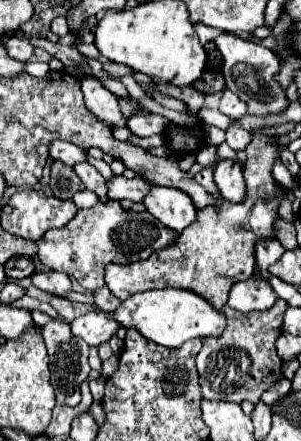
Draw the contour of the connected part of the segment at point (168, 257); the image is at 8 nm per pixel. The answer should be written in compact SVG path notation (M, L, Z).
M270 136L252 138L252 142L248 144L248 150L246 150L246 156L248 156L248 160L244 164L244 176L246 176L246 186L248 186L248 198L236 206L232 206L230 202L222 202L220 212L216 212L212 208L198 210L196 222L192 222L192 226L184 228L172 246L156 250L148 260L140 260L140 262L128 264L128 266L108 264L106 266L106 286L116 298L124 300L130 294L144 292L144 290L156 290L156 288L182 288L182 290L200 294L206 302L210 302L212 306L216 306L216 310L220 310L228 300L230 288L236 282L248 280L252 276L254 244L258 238L272 238L272 222L278 218L280 188L272 178L272 164L280 156L278 156L278 146L274 144L274 138L270 138Z

